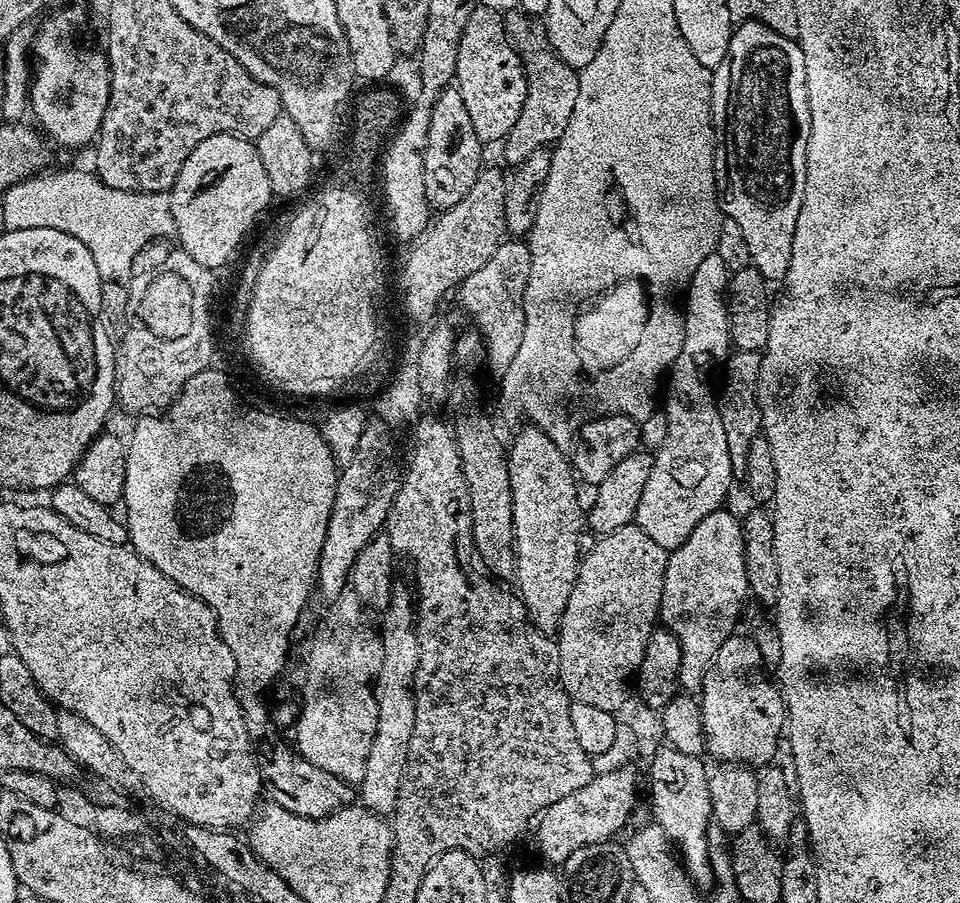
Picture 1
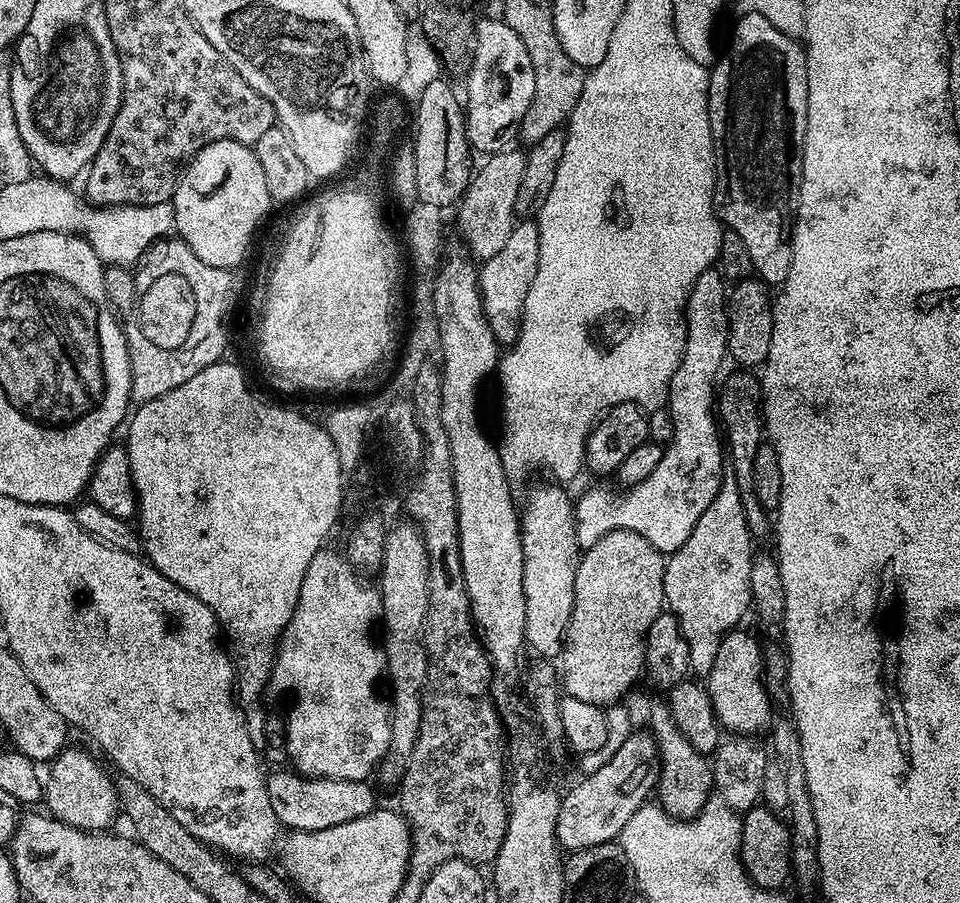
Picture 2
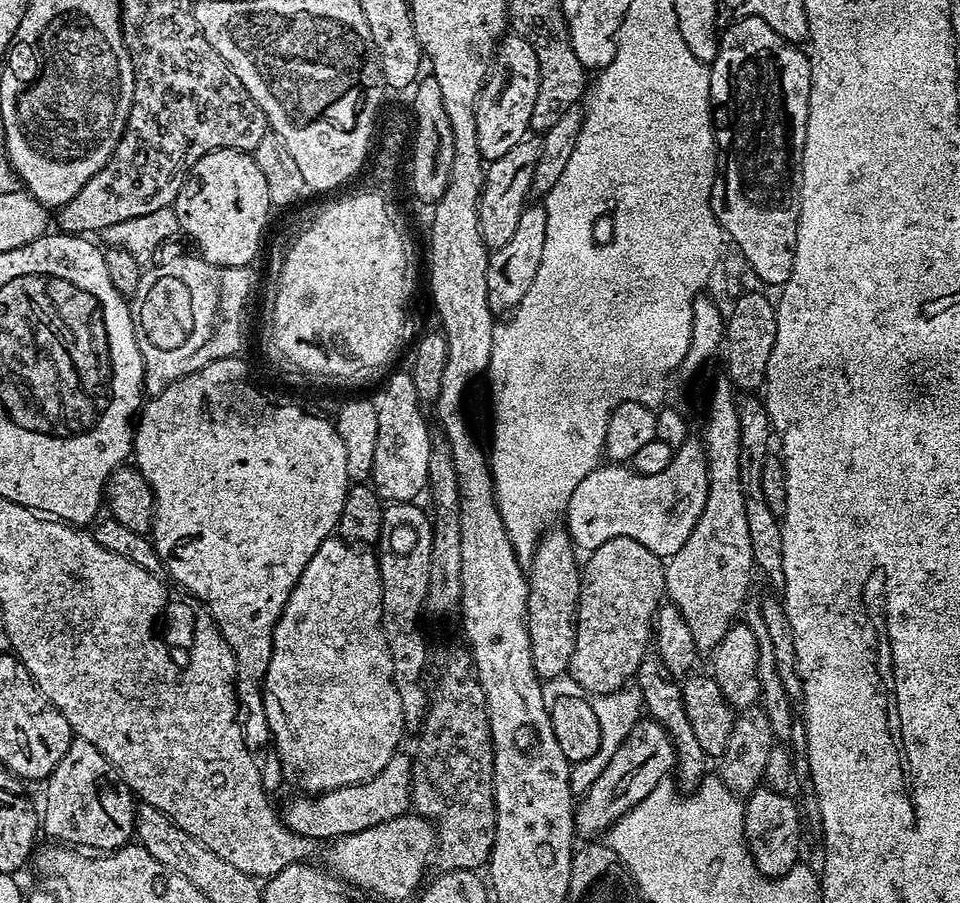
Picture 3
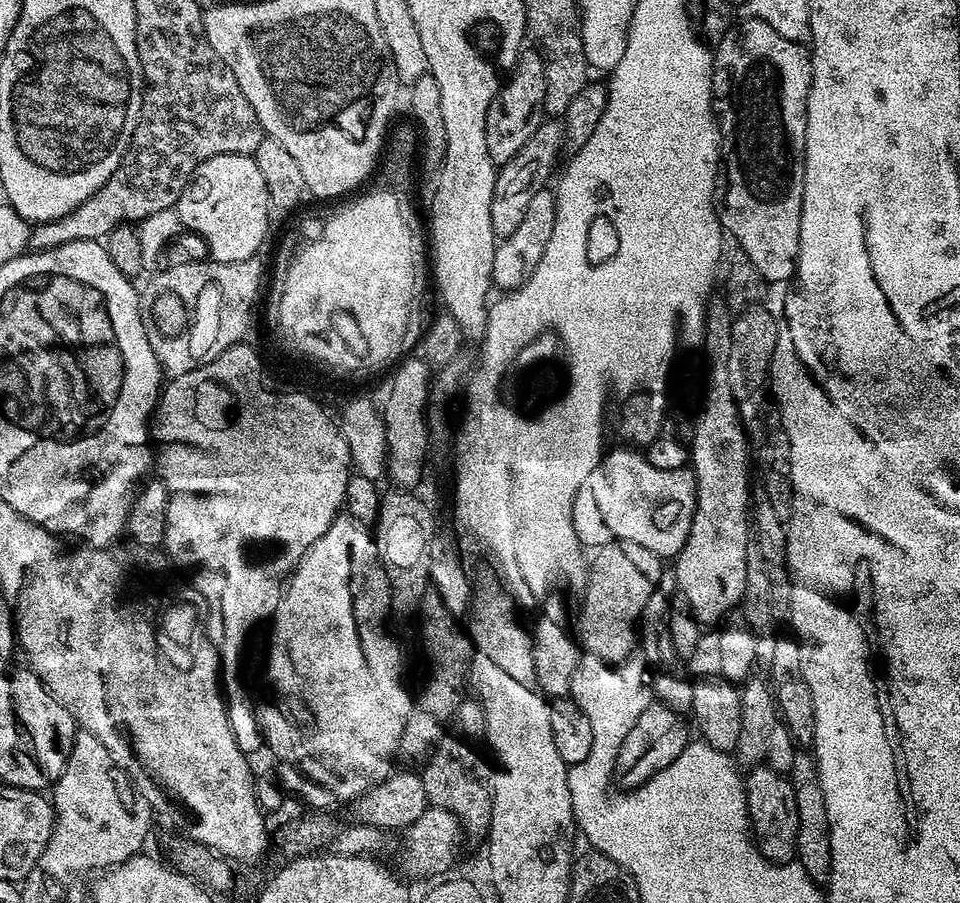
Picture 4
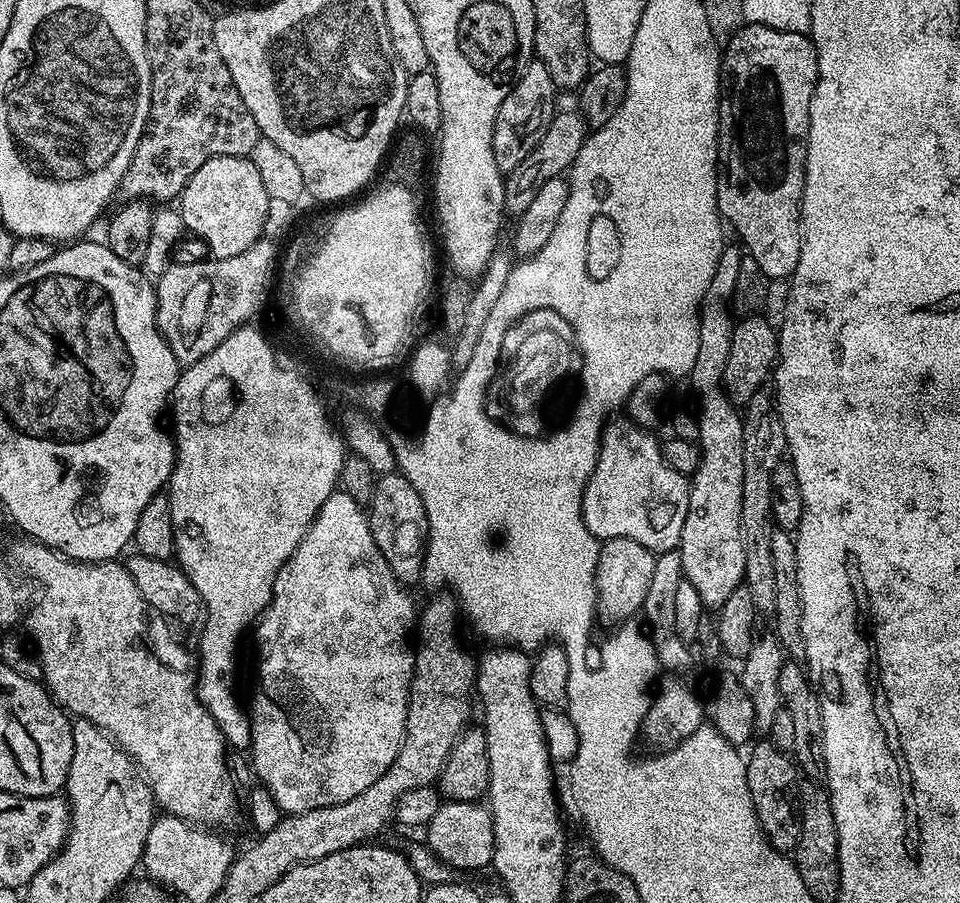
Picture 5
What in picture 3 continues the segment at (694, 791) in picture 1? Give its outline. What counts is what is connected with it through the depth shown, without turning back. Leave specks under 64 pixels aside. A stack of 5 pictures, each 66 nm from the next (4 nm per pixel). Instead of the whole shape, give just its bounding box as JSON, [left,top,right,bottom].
[634,648,708,790]

